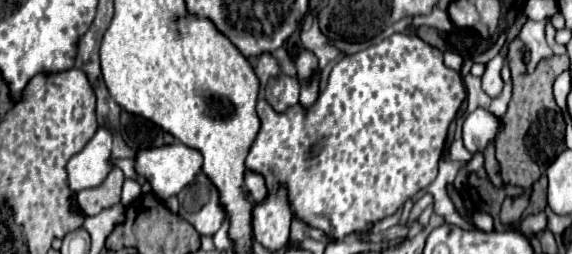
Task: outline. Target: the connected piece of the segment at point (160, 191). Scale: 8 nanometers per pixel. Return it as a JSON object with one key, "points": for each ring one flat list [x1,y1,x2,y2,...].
{"points":[[170,144,136,154,136,172,144,176,156,198,178,194,202,168,202,154,184,144]]}

